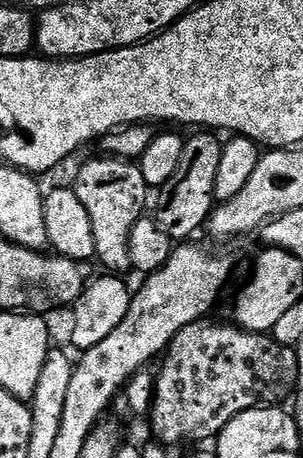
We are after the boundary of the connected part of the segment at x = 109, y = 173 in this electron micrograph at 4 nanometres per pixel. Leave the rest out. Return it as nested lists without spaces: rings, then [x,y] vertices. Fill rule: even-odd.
[[[111,156],[99,157],[90,159],[77,172],[74,189],[94,227],[94,246],[98,262],[108,269],[105,271],[128,272],[132,270],[130,236],[134,232],[134,224],[145,213],[144,205],[147,202],[149,205],[150,188],[146,184],[146,176],[142,176],[135,161]]]

